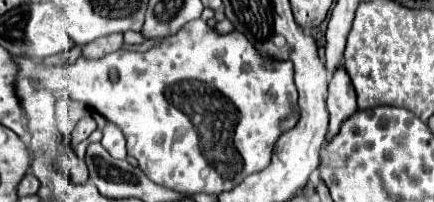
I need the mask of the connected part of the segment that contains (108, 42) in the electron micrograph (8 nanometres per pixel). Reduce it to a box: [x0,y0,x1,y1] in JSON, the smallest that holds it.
[83,34,123,58]

